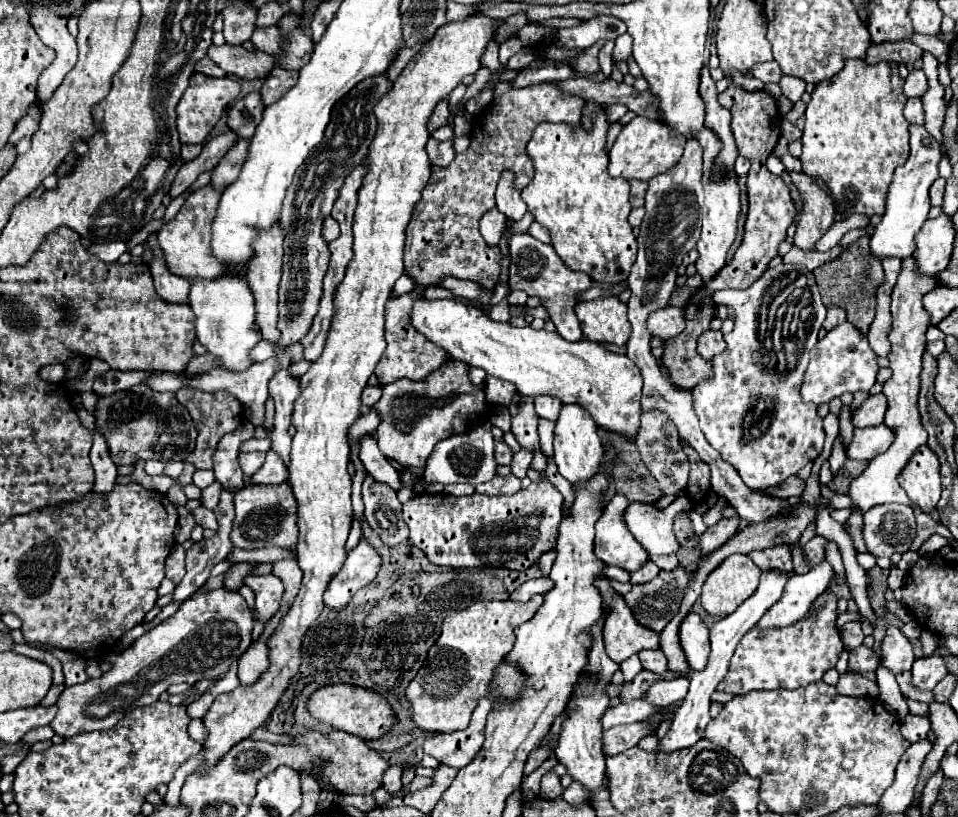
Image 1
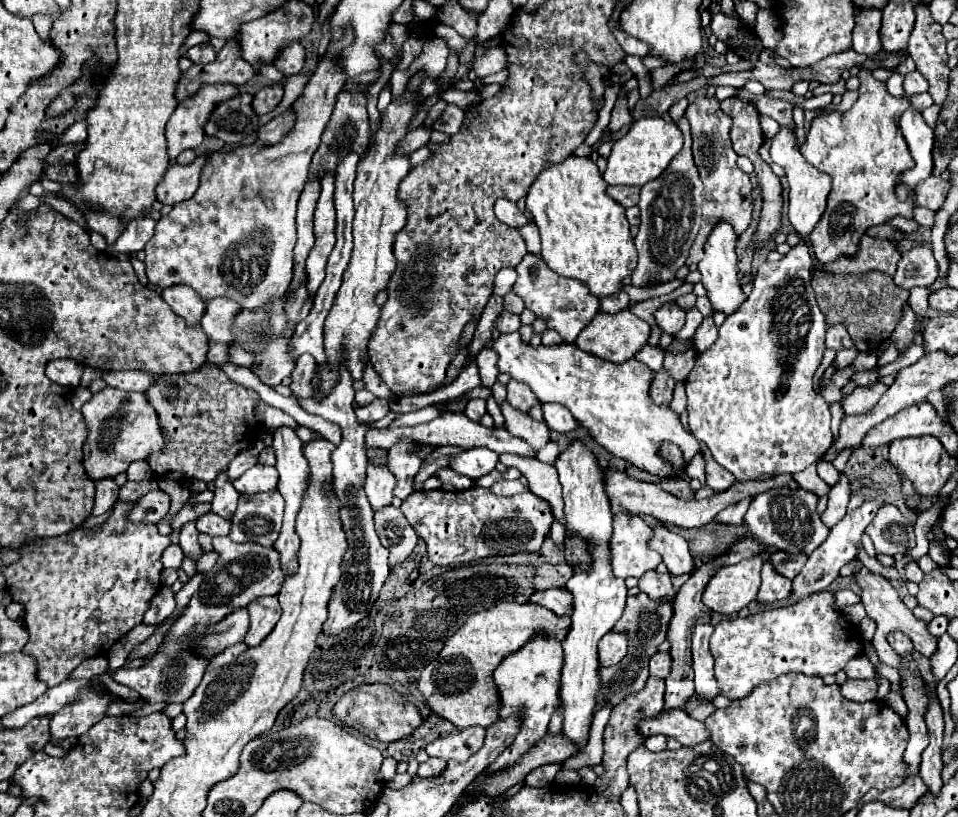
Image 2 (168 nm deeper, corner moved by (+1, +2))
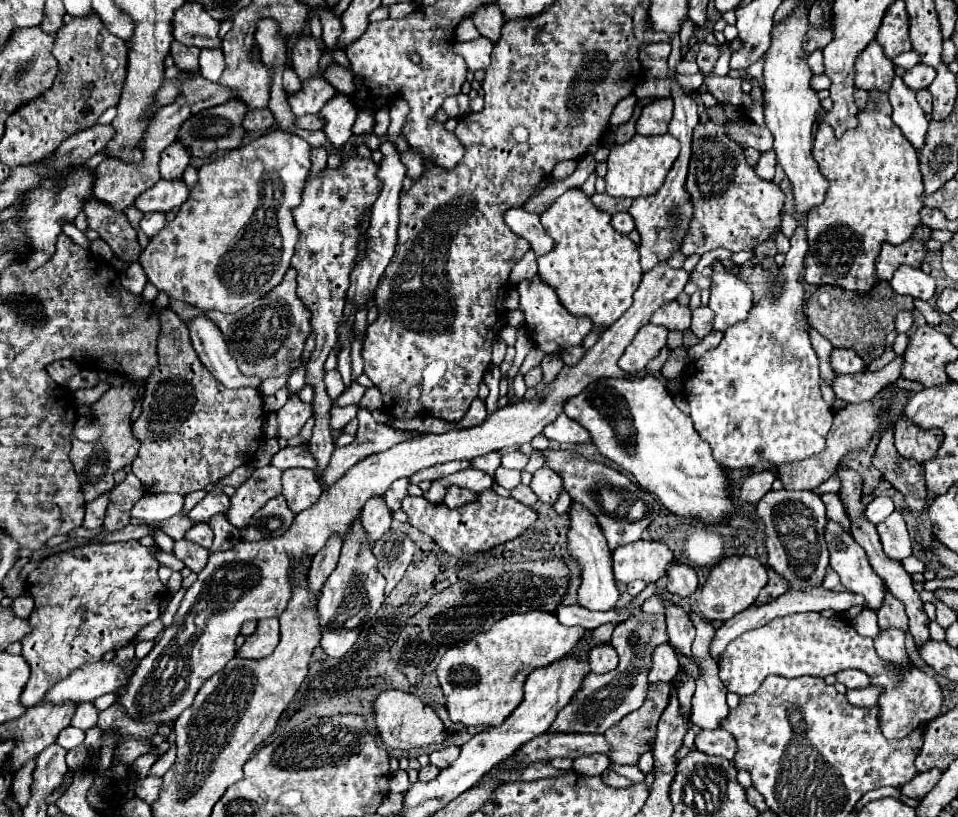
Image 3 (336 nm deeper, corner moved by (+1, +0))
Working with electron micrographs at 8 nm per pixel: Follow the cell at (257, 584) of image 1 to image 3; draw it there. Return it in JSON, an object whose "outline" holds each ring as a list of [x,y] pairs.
{"outline":[[[267,618],[259,620],[259,626],[255,634],[251,634],[245,644],[237,650],[239,658],[249,658],[249,660],[259,660],[277,648],[279,642],[279,620],[277,618]]]}

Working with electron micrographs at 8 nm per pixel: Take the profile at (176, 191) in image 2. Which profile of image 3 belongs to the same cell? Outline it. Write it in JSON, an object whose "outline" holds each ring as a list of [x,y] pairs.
{"outline":[[[159,180],[155,186],[145,190],[137,200],[135,208],[141,210],[143,214],[147,212],[169,212],[177,206],[181,206],[189,196],[189,188],[185,186],[183,180],[177,182],[167,182]]]}

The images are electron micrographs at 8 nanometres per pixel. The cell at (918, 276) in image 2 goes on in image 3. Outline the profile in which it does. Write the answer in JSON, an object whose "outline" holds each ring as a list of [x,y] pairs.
{"outline":[[[901,266],[889,280],[889,286],[897,294],[907,294],[913,298],[921,298],[925,302],[929,302],[935,294],[935,280],[923,270],[911,266]]]}

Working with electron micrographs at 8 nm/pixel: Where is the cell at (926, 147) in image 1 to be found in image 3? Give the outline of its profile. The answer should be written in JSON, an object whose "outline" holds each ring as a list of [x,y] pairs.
{"outline":[[[895,78],[893,86],[889,90],[889,102],[893,108],[893,114],[891,114],[893,122],[901,128],[903,136],[919,152],[925,144],[925,134],[927,134],[929,122],[915,98],[915,90],[909,90],[909,86],[905,86],[903,78]]]}

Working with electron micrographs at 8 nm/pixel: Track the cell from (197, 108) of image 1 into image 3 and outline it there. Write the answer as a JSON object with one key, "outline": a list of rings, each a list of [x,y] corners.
{"outline":[[[179,142],[167,146],[161,154],[161,178],[163,180],[181,180],[185,168],[189,166],[189,152]]]}

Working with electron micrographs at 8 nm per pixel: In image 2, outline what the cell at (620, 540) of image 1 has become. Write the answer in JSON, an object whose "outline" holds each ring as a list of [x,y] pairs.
{"outline":[[[629,512],[613,514],[609,554],[613,574],[617,578],[641,578],[647,570],[657,568],[661,556],[655,550],[647,548],[649,538],[651,528],[639,516],[629,516]]]}

